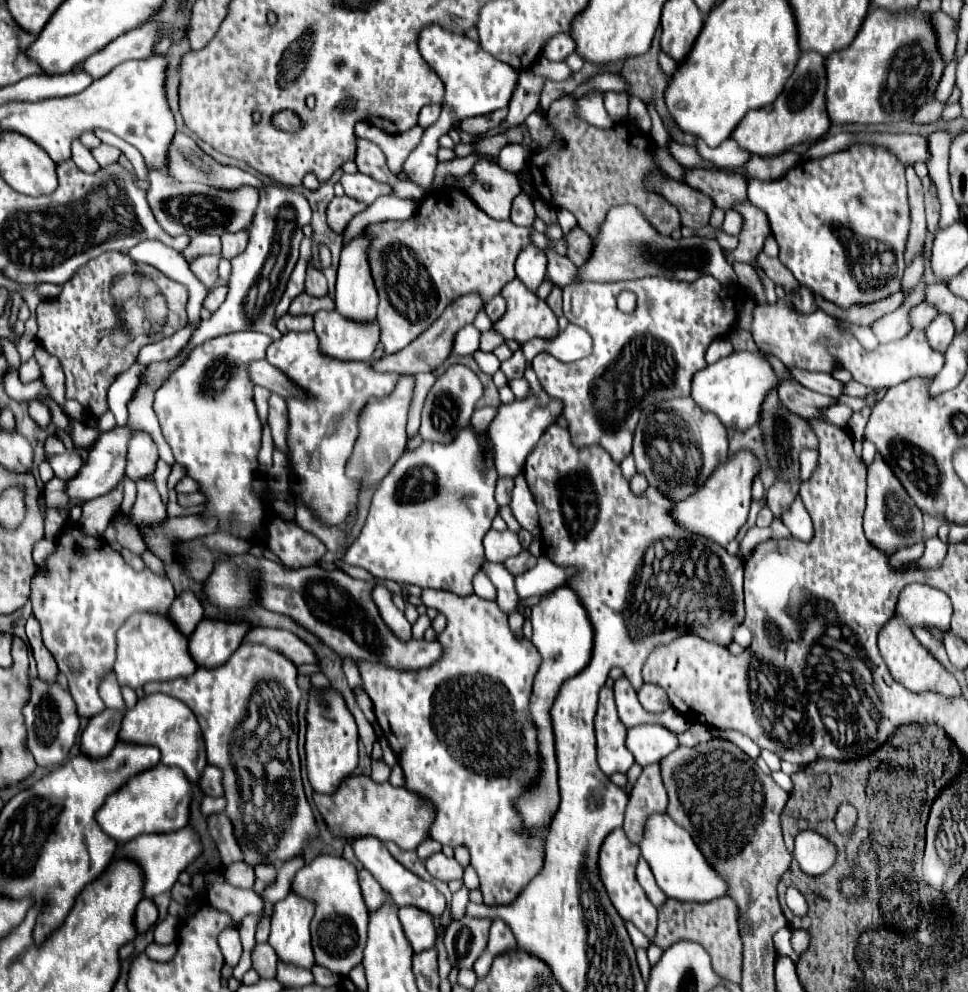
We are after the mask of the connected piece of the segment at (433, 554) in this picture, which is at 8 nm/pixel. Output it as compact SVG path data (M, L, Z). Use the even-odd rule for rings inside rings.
M467 425L449 445L423 443L417 451L405 451L389 475L379 483L367 523L361 529L359 539L349 547L345 561L367 569L377 579L395 581L403 595L407 595L407 587L403 583L417 585L421 589L451 591L459 597L471 595L473 575L485 561L483 537L491 529L491 521L499 511L493 497L495 481L497 471L493 465L493 443L487 433L475 433L471 425Z

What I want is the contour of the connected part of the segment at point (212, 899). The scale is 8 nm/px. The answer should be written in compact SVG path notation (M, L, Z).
M209 873L205 877L205 899L217 911L231 915L235 927L241 925L241 919L251 913L259 913L263 907L261 897L253 889L239 889L227 883L223 875Z

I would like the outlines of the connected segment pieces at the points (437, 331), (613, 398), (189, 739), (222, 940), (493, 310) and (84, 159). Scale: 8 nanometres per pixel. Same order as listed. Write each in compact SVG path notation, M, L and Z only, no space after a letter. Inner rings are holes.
M463 295L461 299L455 299L445 311L443 315L427 329L423 331L415 341L411 341L405 349L401 349L399 353L393 353L393 355L385 355L385 359L379 359L379 361L373 361L373 367L377 367L377 371L393 371L393 373L399 373L399 375L417 375L417 373L423 373L423 371L433 371L435 367L439 367L447 357L449 357L449 351L453 347L453 339L455 339L455 333L459 329L463 329L465 325L473 323L475 315L483 309L483 299L481 295Z
M701 275L693 283L673 283L669 279L637 279L621 283L571 283L563 287L563 315L569 323L585 329L593 339L593 353L589 359L561 363L553 355L537 355L533 359L533 369L545 391L559 397L565 403L565 419L569 423L569 433L577 447L599 445L621 463L631 453L633 431L645 405L691 395L691 379L697 371L705 369L705 351L717 337L727 333L727 327L737 323L743 305L749 301L747 293L737 299L737 289L731 285L721 285L711 275ZM629 289L637 295L637 307L633 313L621 313L617 309L617 295Z
M153 693L145 695L137 701L133 709L127 711L123 719L123 727L119 731L119 739L139 745L155 745L161 749L161 763L163 765L177 765L187 773L187 779L199 787L199 779L203 775L203 769L207 765L205 757L205 745L201 739L199 723L195 721L193 711L181 703L175 697L169 697L165 693Z
M233 928L223 930L219 934L218 944L224 956L224 962L231 967L235 967L243 951L238 930Z
M495 295L487 305L485 305L485 313L489 315L491 323L495 323L497 319L501 319L501 315L505 313L505 299L501 295Z
M75 139L72 143L72 160L86 173L95 173L100 168L91 151L79 139Z

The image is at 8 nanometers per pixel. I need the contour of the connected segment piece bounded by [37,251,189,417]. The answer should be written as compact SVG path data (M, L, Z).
M109 251L109 253L105 253L105 255L99 255L97 259L91 259L85 267L81 267L81 269L63 285L63 291L61 291L59 297L55 297L55 299L45 299L45 301L41 301L39 307L37 307L37 321L39 321L37 339L41 341L41 345L43 345L51 355L55 355L55 357L59 359L59 363L61 363L61 367L63 367L63 373L65 373L65 397L79 401L79 403L85 407L85 411L89 411L89 413L95 415L95 417L101 417L101 415L105 415L105 413L109 411L109 407L107 407L107 389L111 387L111 383L115 381L115 377L117 377L119 373L127 371L127 369L137 361L139 349L145 347L145 345L149 345L149 343L155 343L155 341L159 341L159 339L171 337L175 331L179 331L179 329L183 329L183 327L187 325L187 311L185 311L187 297L189 297L187 287L181 285L181 283L177 283L177 281L171 281L171 279L165 277L161 271L157 271L157 269L151 267L151 277L153 277L153 281L157 283L157 287L161 289L161 293L167 295L165 299L167 299L169 315L167 315L167 321L165 321L163 329L161 329L159 333L143 335L143 337L135 339L144 333L144 330L142 332L137 332L137 330L129 331L124 325L111 332L109 336L111 343L109 343L109 339L107 339L109 331L121 325L119 317L115 315L113 297L109 295L111 283L113 283L119 275L123 275L123 273L145 273L143 269L145 269L145 267L143 267L143 265L137 265L135 261L131 261L129 255L121 255L121 253Z

